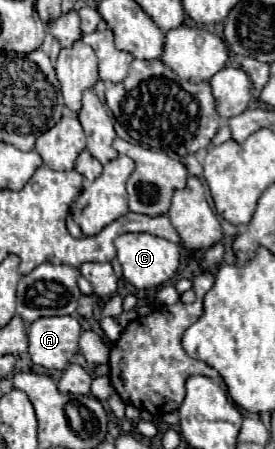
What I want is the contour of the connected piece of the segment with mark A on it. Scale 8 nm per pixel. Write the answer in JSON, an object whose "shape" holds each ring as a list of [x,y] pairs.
{"shape":[[[39,317],[27,327],[29,355],[45,369],[65,369],[77,353],[81,325],[75,317]]]}

